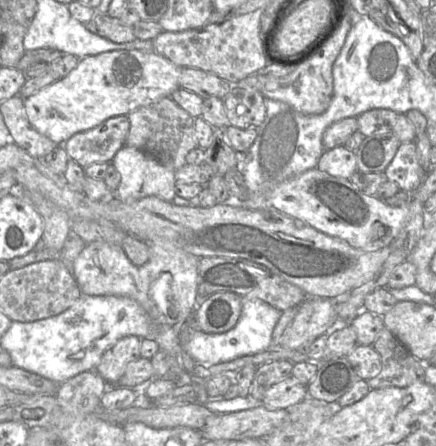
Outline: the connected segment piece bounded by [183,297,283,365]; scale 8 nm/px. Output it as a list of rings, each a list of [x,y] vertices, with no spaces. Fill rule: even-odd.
[[[242,297],[241,315],[232,329],[223,333],[207,333],[193,329],[187,333],[183,348],[197,363],[207,365],[264,352],[272,345],[273,331],[282,312],[260,299]]]

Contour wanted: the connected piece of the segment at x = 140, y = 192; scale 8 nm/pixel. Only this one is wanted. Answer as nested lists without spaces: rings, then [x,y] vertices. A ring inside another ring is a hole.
[[[123,146],[111,163],[121,176],[114,197],[123,202],[156,196],[171,202],[175,195],[175,169],[153,156],[132,147]]]

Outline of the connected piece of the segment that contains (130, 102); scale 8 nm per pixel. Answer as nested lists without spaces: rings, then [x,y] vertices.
[[[113,50],[98,55],[79,59],[79,63],[69,75],[46,86],[24,100],[24,107],[29,123],[42,135],[59,146],[74,134],[89,130],[107,119],[128,115],[129,113],[156,102],[164,97],[171,97],[179,88],[180,69],[167,58],[154,51]]]

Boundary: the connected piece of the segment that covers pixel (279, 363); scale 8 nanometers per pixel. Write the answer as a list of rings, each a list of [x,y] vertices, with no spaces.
[[[276,360],[257,367],[248,396],[261,404],[266,391],[272,385],[291,375],[293,365],[289,360]]]

